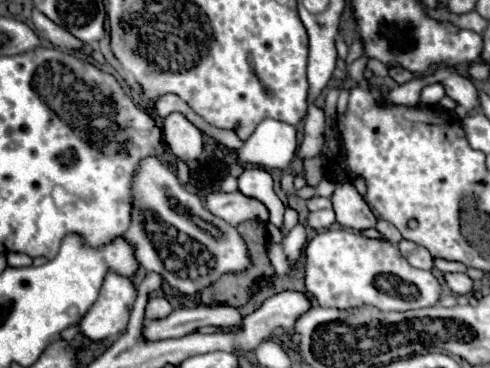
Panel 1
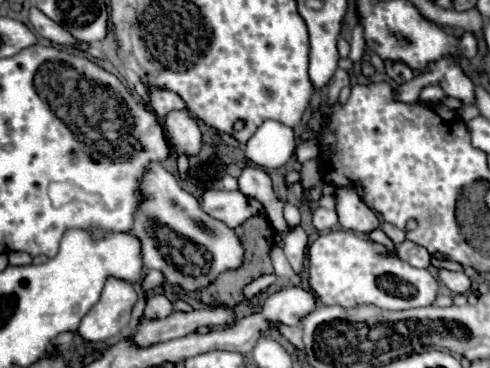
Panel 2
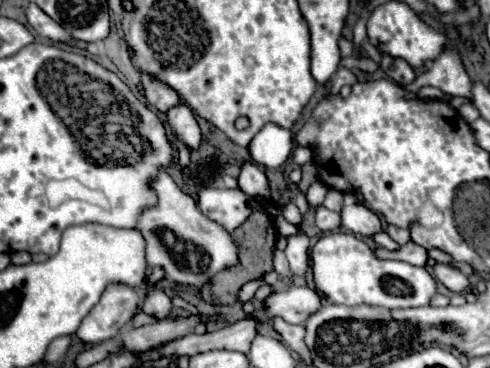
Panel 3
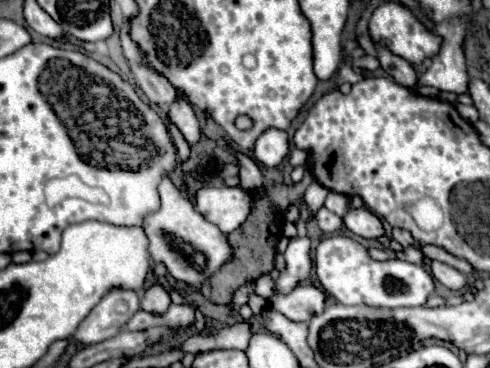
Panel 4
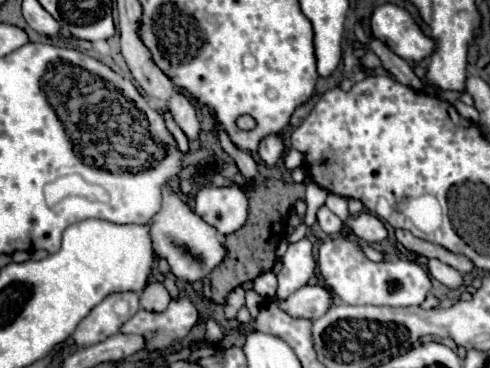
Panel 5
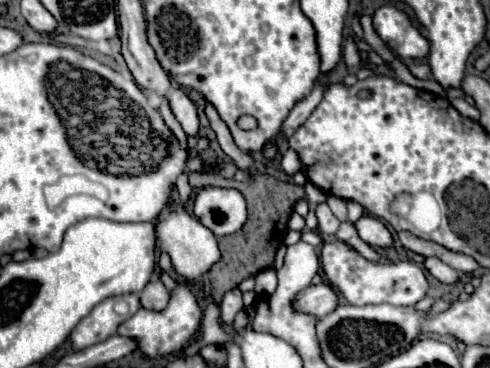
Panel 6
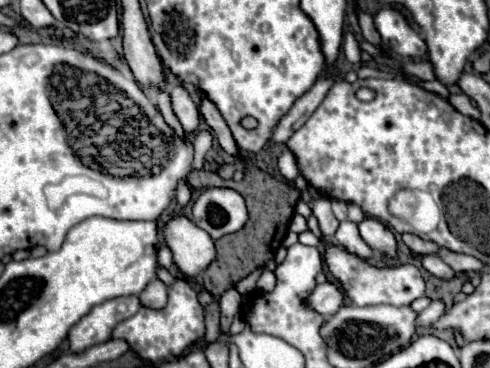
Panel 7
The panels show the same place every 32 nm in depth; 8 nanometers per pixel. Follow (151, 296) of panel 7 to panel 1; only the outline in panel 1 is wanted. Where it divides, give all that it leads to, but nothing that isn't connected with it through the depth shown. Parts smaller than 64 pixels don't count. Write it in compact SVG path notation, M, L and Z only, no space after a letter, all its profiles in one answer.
M150 298L148 300L148 306L146 306L146 320L158 320L158 318L164 318L172 312L174 308L170 306L170 302L166 298Z

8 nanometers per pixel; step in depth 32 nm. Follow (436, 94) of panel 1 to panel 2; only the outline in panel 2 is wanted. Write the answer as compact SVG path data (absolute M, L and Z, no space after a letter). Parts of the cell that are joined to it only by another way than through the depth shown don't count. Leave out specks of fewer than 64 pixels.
M427 86L422 89L419 100L423 103L434 104L445 98L444 91L440 86Z

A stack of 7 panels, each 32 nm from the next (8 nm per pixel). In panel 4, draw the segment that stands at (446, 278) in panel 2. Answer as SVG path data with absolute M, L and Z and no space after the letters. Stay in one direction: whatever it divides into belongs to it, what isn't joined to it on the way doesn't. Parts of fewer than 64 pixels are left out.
M432 260L430 268L432 268L432 276L450 290L462 290L466 286L464 274L460 274L456 268L452 268L448 264L442 264L438 260Z

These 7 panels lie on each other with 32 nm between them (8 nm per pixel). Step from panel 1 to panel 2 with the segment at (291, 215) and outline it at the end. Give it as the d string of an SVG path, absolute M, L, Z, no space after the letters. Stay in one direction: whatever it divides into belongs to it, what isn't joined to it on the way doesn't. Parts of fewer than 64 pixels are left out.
M286 202L286 204L284 204L284 218L286 218L286 222L288 222L290 226L298 226L298 224L300 224L300 210L298 210L294 204Z

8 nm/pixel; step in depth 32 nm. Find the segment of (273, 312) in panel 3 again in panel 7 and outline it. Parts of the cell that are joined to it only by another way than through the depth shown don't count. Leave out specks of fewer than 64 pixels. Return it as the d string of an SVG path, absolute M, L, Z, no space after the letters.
M334 282L318 284L316 290L312 292L312 296L308 298L308 304L312 304L312 308L320 314L332 316L344 306L344 294L338 288L338 284L334 284Z

